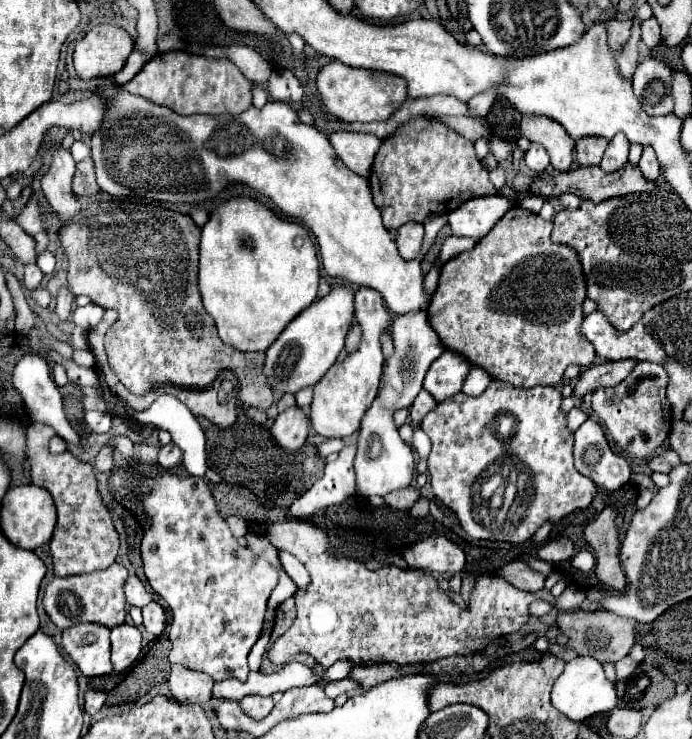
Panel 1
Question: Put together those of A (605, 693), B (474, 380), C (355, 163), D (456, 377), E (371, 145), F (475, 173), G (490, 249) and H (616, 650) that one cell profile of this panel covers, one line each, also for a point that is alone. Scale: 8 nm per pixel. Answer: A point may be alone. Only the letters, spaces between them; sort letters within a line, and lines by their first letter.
A
B
C E
D
F
G
H

